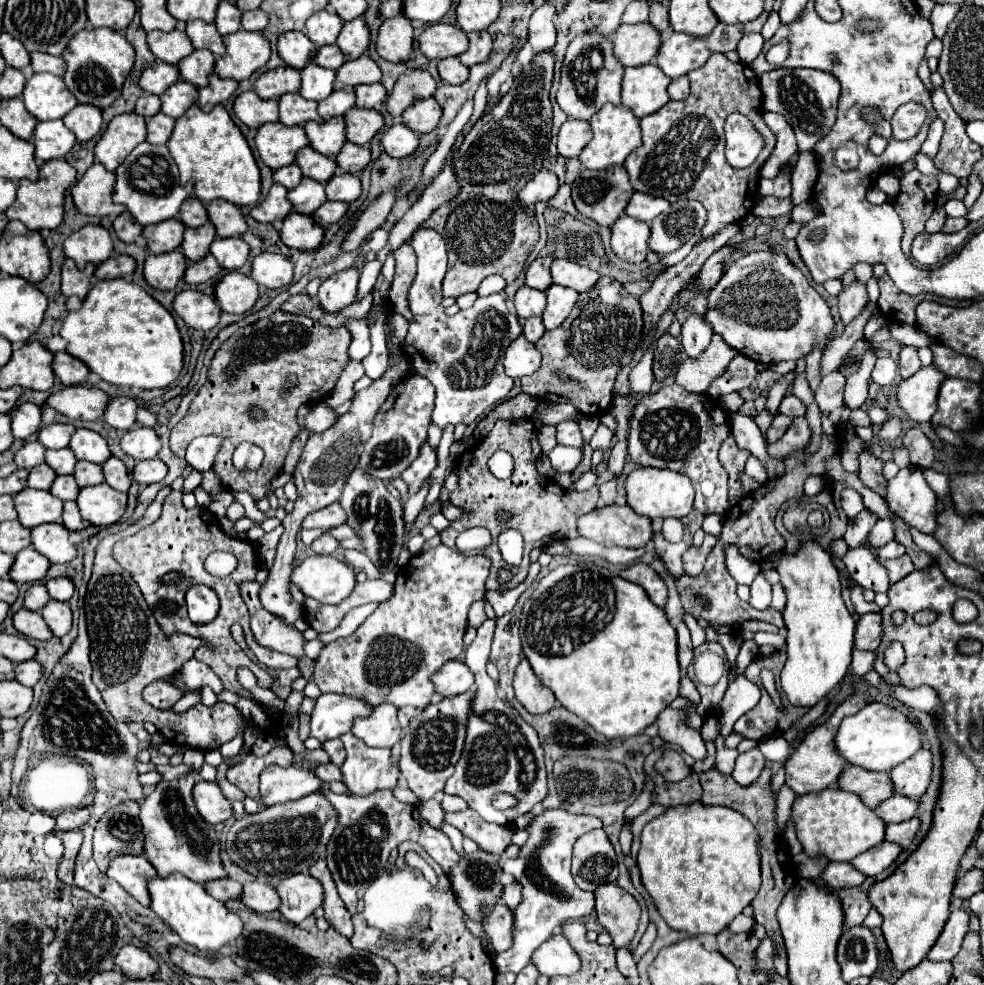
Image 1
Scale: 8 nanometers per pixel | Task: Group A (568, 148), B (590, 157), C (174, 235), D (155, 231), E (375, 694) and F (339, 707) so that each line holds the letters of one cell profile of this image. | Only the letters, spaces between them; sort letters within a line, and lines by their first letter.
A
B
C D
E
F

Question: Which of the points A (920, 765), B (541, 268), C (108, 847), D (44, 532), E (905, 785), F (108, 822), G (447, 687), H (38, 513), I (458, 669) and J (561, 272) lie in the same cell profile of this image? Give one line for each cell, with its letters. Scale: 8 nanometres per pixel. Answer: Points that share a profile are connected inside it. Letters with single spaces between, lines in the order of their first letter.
A E
B
C F
D
G I
H
J

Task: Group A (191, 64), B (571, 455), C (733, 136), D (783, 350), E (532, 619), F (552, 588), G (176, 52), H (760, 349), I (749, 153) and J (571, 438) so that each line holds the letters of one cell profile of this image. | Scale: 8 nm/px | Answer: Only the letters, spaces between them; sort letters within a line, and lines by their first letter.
A
B
C I
D H
E F
G
J

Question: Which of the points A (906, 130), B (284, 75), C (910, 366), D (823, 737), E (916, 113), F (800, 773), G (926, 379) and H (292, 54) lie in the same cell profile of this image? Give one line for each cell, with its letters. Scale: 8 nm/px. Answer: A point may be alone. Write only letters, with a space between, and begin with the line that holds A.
A E
B
C
D F
G
H

